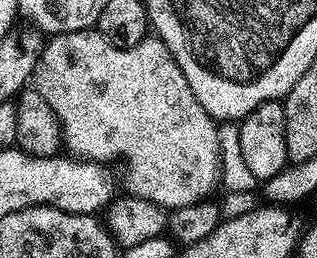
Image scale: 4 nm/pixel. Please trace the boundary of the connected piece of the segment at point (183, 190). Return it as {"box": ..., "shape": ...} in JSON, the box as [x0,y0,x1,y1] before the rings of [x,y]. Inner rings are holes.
{"box":[34,29,220,209],"shape":[[[92,29],[87,31],[67,31],[64,35],[53,35],[41,46],[40,59],[36,62],[36,70],[34,72],[34,86],[38,93],[42,93],[42,97],[46,97],[46,105],[50,105],[50,109],[53,110],[53,115],[59,123],[63,150],[68,150],[65,152],[69,156],[101,165],[116,163],[121,159],[124,162],[123,190],[127,194],[139,199],[145,199],[151,203],[157,203],[159,207],[165,209],[175,209],[207,200],[211,196],[208,194],[214,189],[217,190],[220,177],[217,120],[208,115],[206,109],[202,109],[202,105],[194,97],[194,93],[182,73],[182,69],[174,61],[170,49],[161,39],[149,37],[133,47],[115,47],[110,40],[105,39],[103,35]]]}

